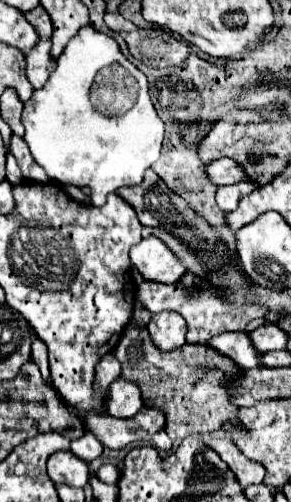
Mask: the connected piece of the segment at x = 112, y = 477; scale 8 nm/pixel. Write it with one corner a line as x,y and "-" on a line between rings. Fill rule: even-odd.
108,463
108,465
102,465
94,475
96,475
96,479
100,479
102,483
114,483
114,485
118,483
118,477
120,477
118,469
116,469
114,465
110,465
110,463

